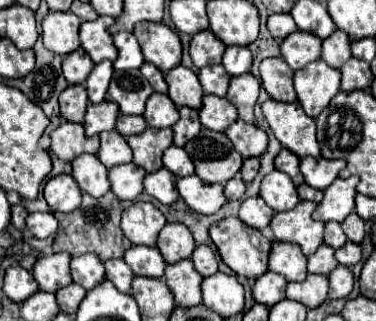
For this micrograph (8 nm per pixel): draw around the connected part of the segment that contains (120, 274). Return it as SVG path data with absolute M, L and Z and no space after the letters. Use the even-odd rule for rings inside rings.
M110 258L104 262L106 266L106 278L120 290L120 292L130 292L130 284L132 284L132 270L130 266L122 260L122 258Z

